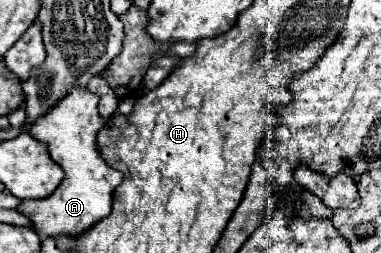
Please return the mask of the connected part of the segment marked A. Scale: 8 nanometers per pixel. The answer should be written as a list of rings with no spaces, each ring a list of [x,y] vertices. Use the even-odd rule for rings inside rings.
[[[76,85],[48,113],[24,125],[36,141],[46,143],[50,157],[66,173],[64,181],[52,195],[44,199],[22,201],[18,205],[18,209],[28,215],[34,227],[44,235],[76,235],[110,213],[112,193],[122,181],[122,173],[106,165],[96,139],[98,133],[110,125],[110,119],[102,119],[102,115],[98,113],[98,95],[90,93],[86,87]]]

